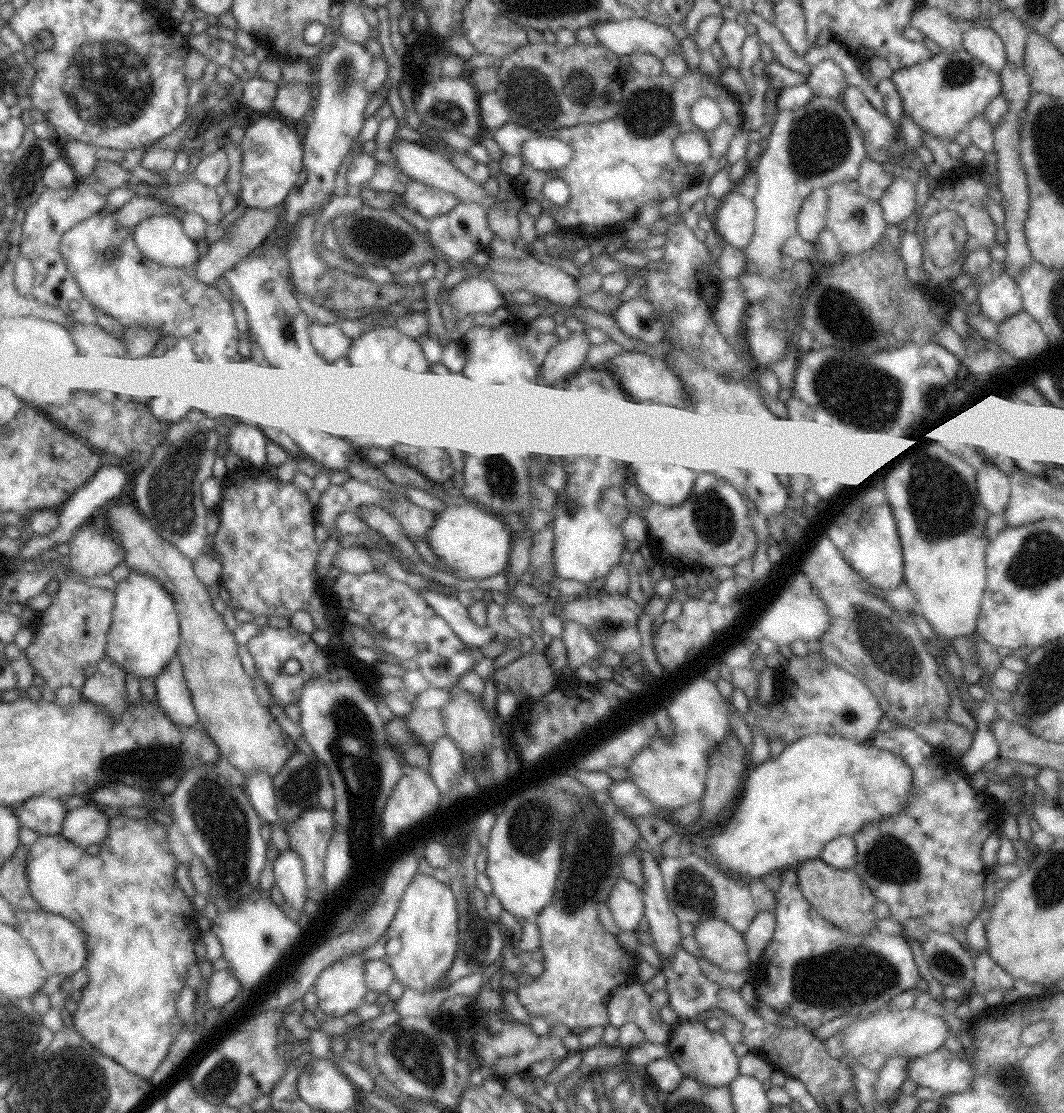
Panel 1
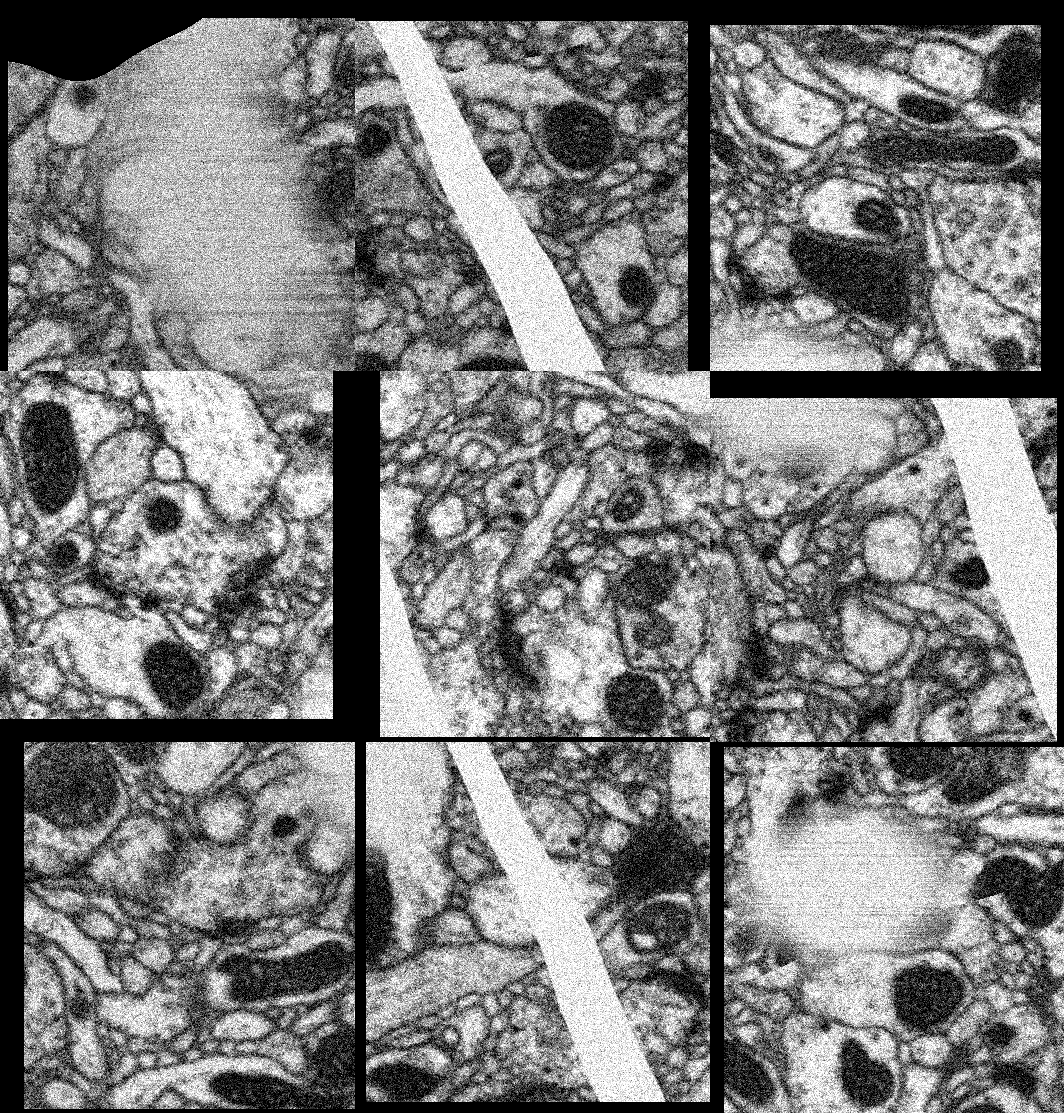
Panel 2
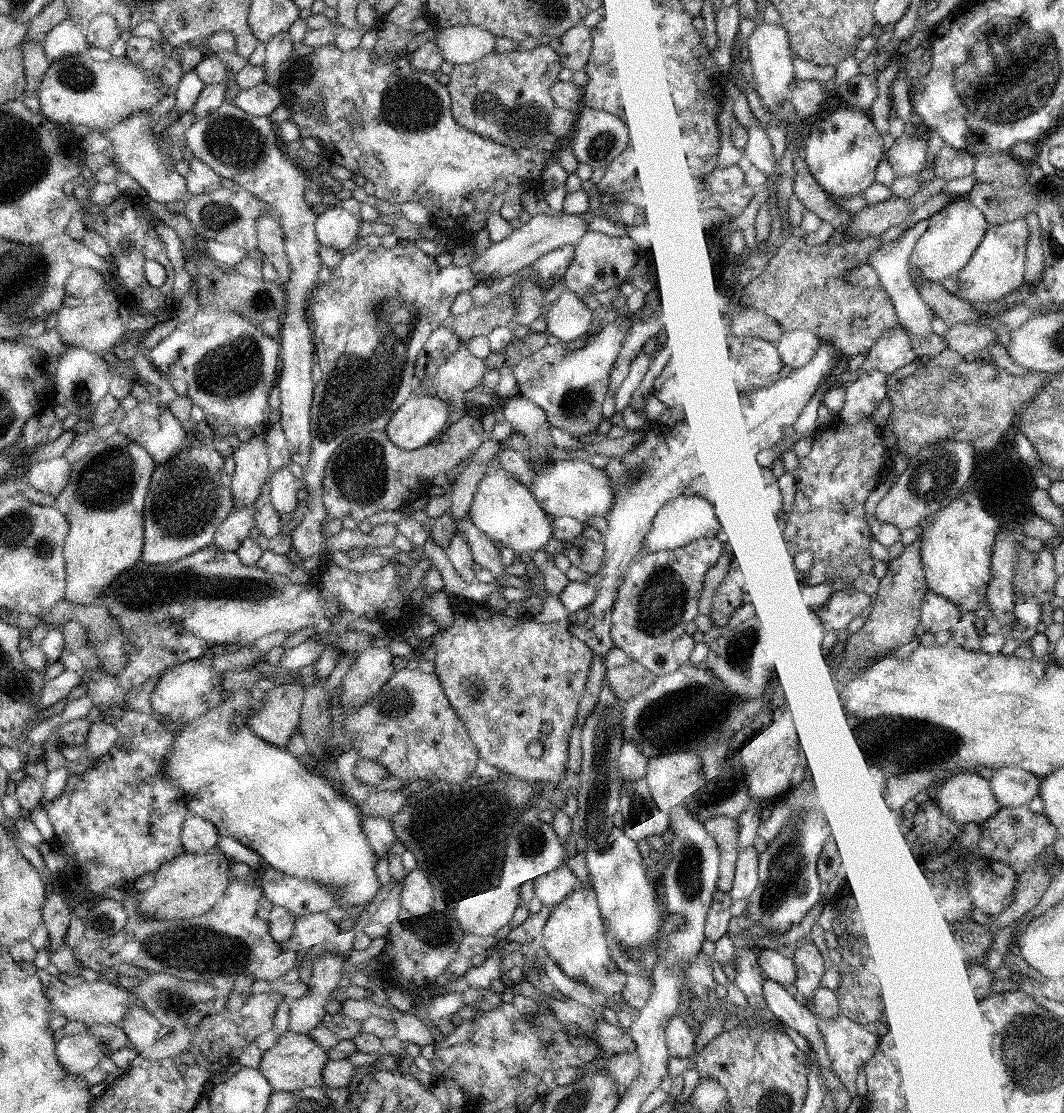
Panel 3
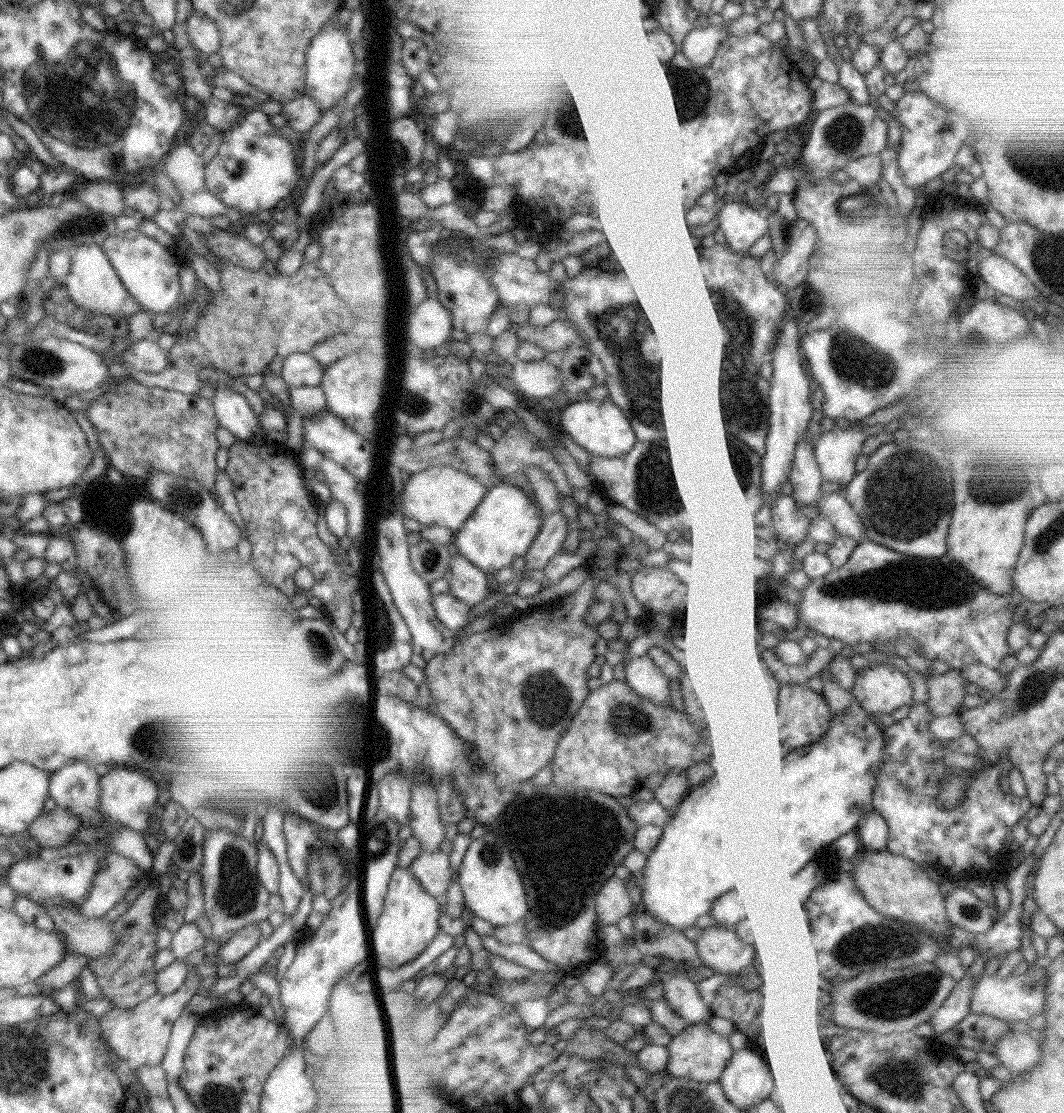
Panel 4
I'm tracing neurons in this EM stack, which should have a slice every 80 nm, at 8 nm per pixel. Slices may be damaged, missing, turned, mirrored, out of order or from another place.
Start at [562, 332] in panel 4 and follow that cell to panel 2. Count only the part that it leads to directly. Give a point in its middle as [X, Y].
[451, 584]

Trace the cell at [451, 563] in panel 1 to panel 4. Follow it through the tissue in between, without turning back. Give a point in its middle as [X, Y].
[438, 498]

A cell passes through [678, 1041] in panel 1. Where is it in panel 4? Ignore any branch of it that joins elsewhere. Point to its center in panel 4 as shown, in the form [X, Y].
[699, 1054]

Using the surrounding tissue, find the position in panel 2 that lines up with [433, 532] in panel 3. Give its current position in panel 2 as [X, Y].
[840, 702]

